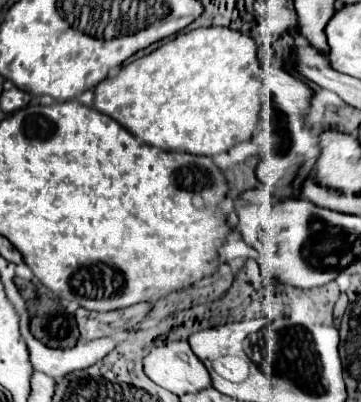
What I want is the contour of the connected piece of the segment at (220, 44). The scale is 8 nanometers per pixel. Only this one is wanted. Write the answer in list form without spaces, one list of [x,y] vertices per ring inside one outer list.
[[[197,28],[179,34],[155,52],[121,68],[119,76],[107,78],[95,88],[95,110],[115,118],[125,130],[145,144],[161,150],[181,150],[201,156],[217,156],[233,146],[253,138],[261,122],[263,106],[269,98],[261,82],[263,62],[259,58],[261,44],[247,34],[229,28]]]

